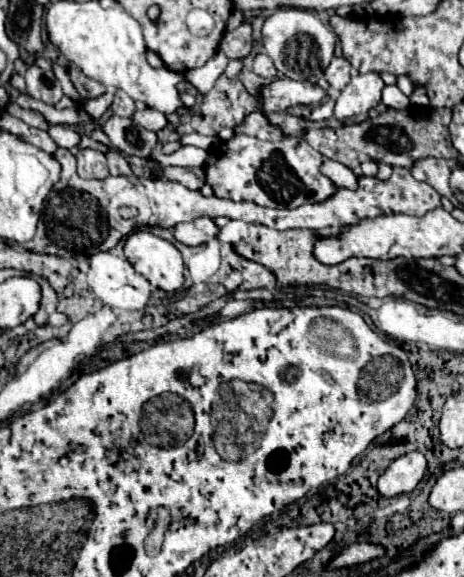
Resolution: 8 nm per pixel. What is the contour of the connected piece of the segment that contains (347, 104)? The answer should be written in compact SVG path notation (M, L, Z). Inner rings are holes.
M358 74L354 76L348 86L340 92L334 108L334 118L344 120L358 114L368 112L370 108L376 108L380 102L384 82L378 74Z

